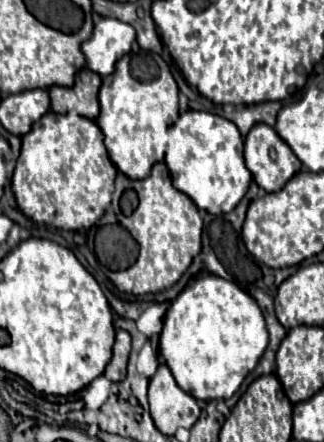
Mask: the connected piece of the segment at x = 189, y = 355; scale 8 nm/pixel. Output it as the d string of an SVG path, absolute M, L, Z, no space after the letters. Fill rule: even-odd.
M199 275L177 295L175 301L171 301L161 331L159 353L163 355L167 367L171 369L177 385L185 393L201 401L213 401L213 399L233 397L233 393L239 389L243 379L257 365L267 343L269 343L269 333L265 331L265 319L255 299L243 289L239 289L233 281L221 279L217 275Z

